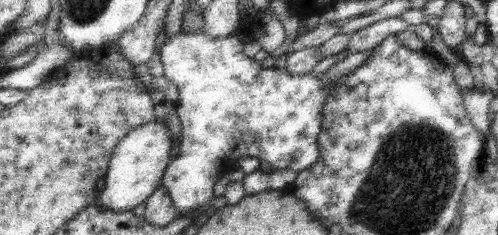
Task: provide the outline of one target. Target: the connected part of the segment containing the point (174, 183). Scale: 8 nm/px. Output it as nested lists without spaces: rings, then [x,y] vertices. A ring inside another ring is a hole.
[[[203,31],[179,32],[159,47],[164,76],[177,85],[176,111],[182,123],[179,155],[169,162],[161,185],[167,188],[178,215],[181,211],[197,210],[213,195],[213,179],[221,164],[240,157],[257,157],[267,161],[275,170],[309,169],[319,159],[317,137],[321,131],[323,105],[339,83],[339,78],[323,81],[325,73],[289,74],[287,68],[263,67],[243,52],[244,43],[235,35],[213,38]]]

